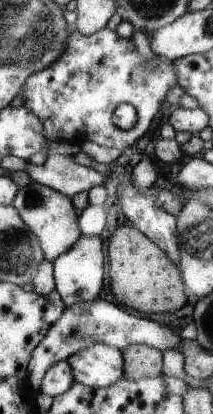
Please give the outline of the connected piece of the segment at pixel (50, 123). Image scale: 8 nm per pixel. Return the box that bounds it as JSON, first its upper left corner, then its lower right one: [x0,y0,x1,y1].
[19,27,178,150]

